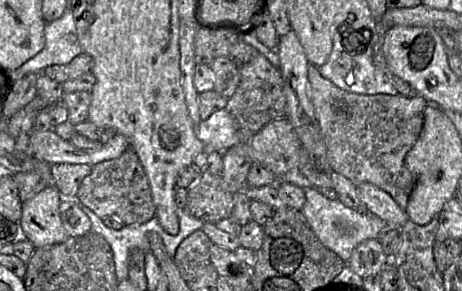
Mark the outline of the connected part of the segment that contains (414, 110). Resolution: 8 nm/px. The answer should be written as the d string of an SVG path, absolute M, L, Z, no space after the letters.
M309 64L308 84L310 99L326 146L326 162L332 171L342 174L355 184L371 183L387 192L402 210L406 210L414 187L414 177L404 164L406 154L419 138L424 124L424 110L428 103L420 95L406 97L400 94L365 95L345 91L324 78L318 67Z

